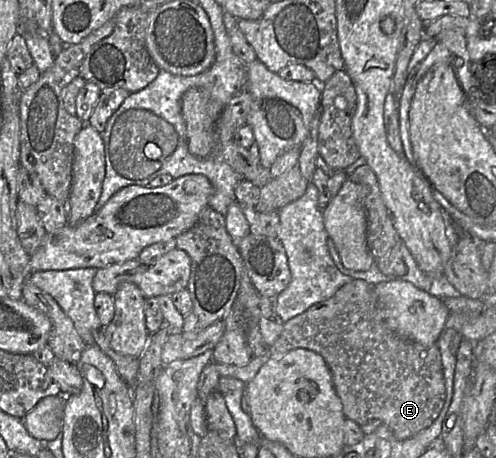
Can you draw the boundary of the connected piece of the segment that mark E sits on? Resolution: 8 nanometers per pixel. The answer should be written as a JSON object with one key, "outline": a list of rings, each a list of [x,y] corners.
{"outline":[[[353,280],[341,286],[329,299],[284,322],[283,331],[269,347],[268,354],[273,357],[297,348],[313,351],[324,359],[340,400],[341,419],[350,420],[357,426],[376,419],[385,424],[396,439],[406,440],[431,426],[446,402],[447,393],[439,348],[436,344],[426,346],[408,340],[392,330],[378,310],[374,285],[368,282]]]}

